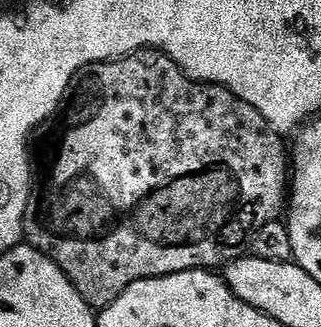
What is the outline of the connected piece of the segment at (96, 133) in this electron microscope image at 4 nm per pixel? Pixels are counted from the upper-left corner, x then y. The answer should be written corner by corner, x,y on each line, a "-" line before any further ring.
138,49
136,53
129,54
128,57
117,57
113,61
98,61
92,65
87,65
78,73
69,83
69,87
63,96
63,103
59,107
57,114
57,122
63,128
63,134
59,137
59,146
55,149
55,158
51,161
51,170
47,173
47,185
38,186
38,196
34,198
33,204
28,208
27,217
23,220
23,231
25,234
26,244
32,245
34,249
41,250
50,261
57,263
57,267
61,267
61,271
69,279
69,283
73,283
73,287
77,287
77,291
82,295
87,304
96,311
102,311
108,305
113,304
119,296
133,283
144,281
150,277
164,277
165,275
173,275
181,271
189,271
190,269
206,269
208,271
218,270
220,267
226,267
231,262
236,261
238,257
244,256
250,250
251,236
261,227
265,227
265,223
280,220
281,214
284,212
285,206
289,201
289,153
283,150
284,138
275,132
275,129
269,124
264,117
258,113
252,105
245,103
237,95
233,95
233,91
229,91
223,85
208,85
205,81
194,81
193,78
187,76
178,63
169,55
165,55
161,49

